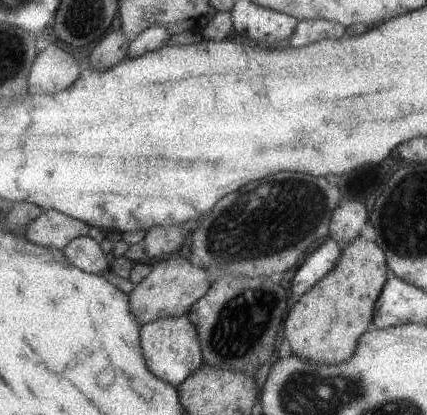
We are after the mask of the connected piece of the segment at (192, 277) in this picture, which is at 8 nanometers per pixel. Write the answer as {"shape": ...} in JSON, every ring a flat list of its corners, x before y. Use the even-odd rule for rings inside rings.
{"shape":[[177,256,177,258,159,260,128,293,129,312,140,326,157,319,185,315,190,310,190,306,201,298,209,287,207,270,195,264,191,259]]}

